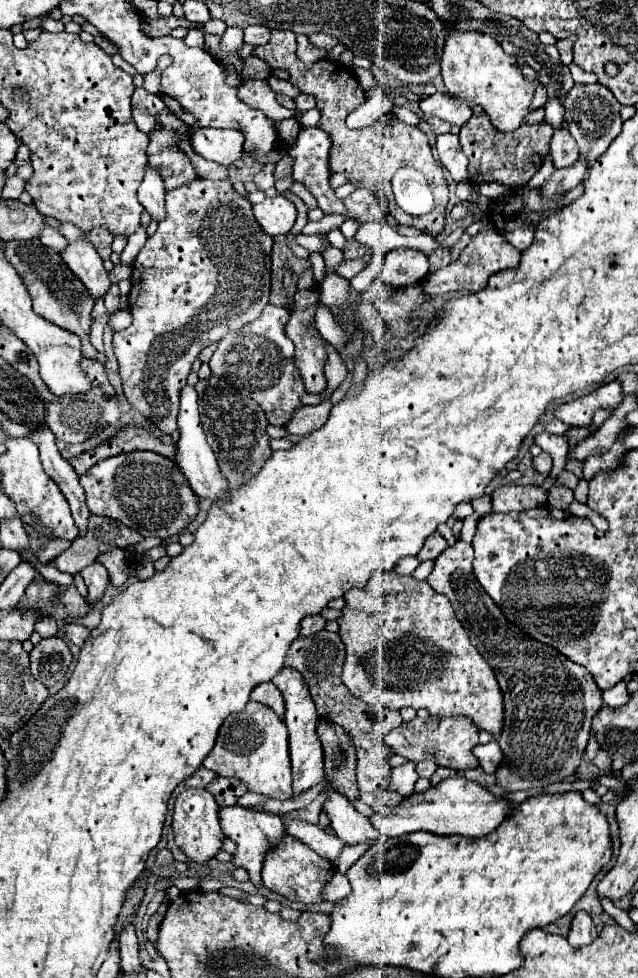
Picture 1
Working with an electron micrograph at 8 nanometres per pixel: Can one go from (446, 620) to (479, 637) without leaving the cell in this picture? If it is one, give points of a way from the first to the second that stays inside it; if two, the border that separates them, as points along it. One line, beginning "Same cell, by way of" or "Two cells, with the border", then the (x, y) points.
Two cells, with the border (426, 580), (434, 591), (445, 595), (450, 600), (457, 620), (467, 631), (470, 643), (478, 649), (486, 663), (493, 669), (504, 696), (505, 713)

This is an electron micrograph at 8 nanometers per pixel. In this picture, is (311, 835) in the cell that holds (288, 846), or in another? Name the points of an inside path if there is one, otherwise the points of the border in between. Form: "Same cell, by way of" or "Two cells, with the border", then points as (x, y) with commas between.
Two cells, with the border (285, 832), (308, 845), (310, 849), (313, 849), (324, 859), (333, 862)

